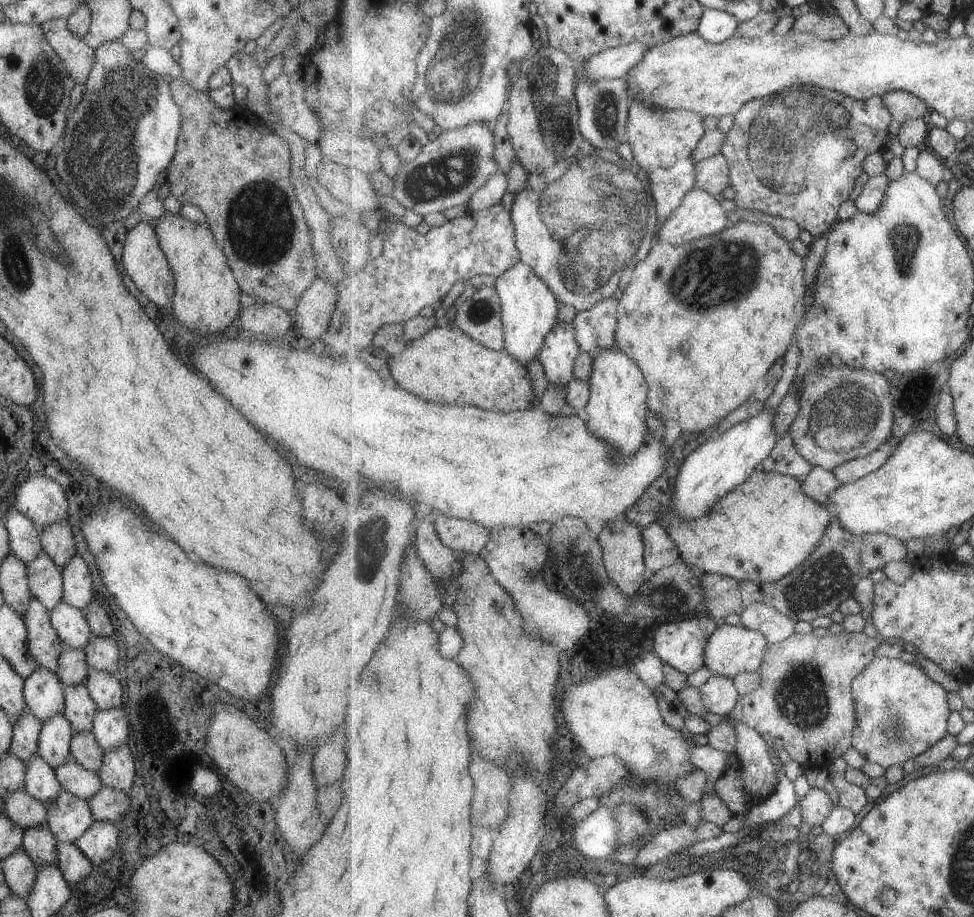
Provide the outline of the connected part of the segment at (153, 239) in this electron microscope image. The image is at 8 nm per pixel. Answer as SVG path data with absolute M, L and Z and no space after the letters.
M141 220L125 236L123 254L121 254L121 264L137 290L145 294L153 304L159 308L171 308L174 293L174 278L172 277L167 259L163 251L159 248L158 240L152 225Z

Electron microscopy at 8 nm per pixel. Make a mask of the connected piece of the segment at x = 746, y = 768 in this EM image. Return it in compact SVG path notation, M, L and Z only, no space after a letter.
M745 723L735 724L738 734L735 763L744 774L744 785L752 799L764 801L780 783L764 736Z

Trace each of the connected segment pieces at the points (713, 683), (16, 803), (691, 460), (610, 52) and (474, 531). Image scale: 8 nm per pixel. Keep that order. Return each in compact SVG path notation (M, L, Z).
M714 675L701 688L704 703L708 711L726 716L735 708L741 696L734 679L723 675Z
M25 790L12 792L3 799L4 814L12 822L27 829L45 826L47 822L46 806L31 798Z
M763 410L748 421L740 422L725 434L719 435L717 440L704 439L700 446L685 458L678 470L671 498L673 515L684 521L704 517L722 498L747 482L757 470L755 466L763 462L777 445L780 435L776 428L773 428L773 413L774 410Z
M642 42L611 47L594 57L588 58L578 70L577 78L586 77L591 81L599 79L620 79L642 62L645 53L651 49Z
M440 513L434 521L443 544L454 551L480 554L489 542L491 530L482 524Z

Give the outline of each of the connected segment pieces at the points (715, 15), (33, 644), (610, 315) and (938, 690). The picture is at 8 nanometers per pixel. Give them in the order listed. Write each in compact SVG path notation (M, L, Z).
M706 8L697 31L707 42L720 43L730 39L740 24L728 12Z
M31 597L22 616L27 635L28 653L39 667L56 674L58 658L65 648L49 620L49 611Z
M611 297L577 313L574 325L583 353L595 357L603 349L617 348L618 306L619 300Z
M875 657L852 686L858 718L853 748L867 762L875 762L885 769L893 764L909 765L911 759L947 736L952 713L947 693L941 684L927 677L922 667L899 657Z

